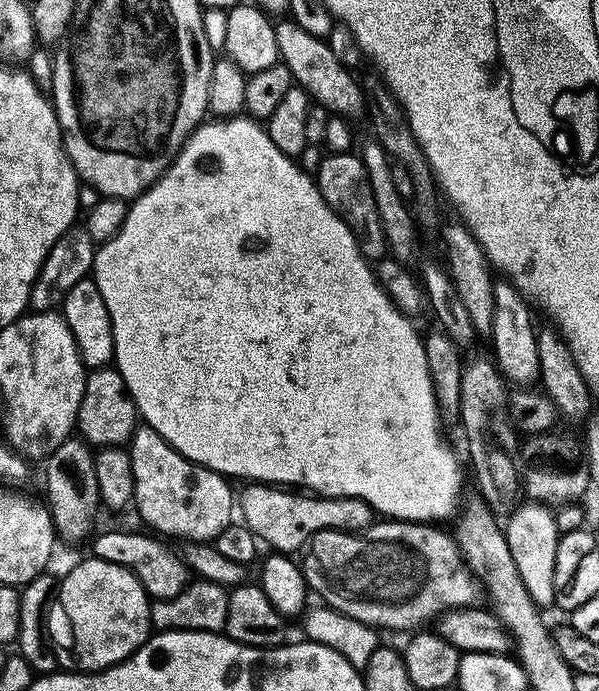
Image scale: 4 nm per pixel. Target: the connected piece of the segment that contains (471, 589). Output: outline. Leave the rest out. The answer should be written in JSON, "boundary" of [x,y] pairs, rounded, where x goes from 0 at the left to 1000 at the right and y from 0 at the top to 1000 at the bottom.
{"boundary":[[[636,751],[604,770],[533,770],[524,773],[506,800],[508,841],[516,852],[536,863],[549,880],[564,883],[619,909],[688,918],[743,887],[790,878],[805,857],[805,845],[781,821],[760,774],[740,770],[726,757],[698,758],[693,753]]]}

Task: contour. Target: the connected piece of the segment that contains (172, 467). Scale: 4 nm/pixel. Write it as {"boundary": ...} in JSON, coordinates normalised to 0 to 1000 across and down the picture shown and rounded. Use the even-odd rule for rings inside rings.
{"boundary":[[[229,618],[217,638],[224,674],[224,735],[269,777],[295,776],[295,783],[359,783],[389,757],[391,712],[376,690],[317,669],[290,651],[255,619]]]}

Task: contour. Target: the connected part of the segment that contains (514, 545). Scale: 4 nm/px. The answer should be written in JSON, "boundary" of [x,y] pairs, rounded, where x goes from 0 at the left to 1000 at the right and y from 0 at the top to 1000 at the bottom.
{"boundary":[[[870,726],[856,741],[846,742],[840,766],[858,819],[865,819],[865,836],[871,836],[871,848],[878,848],[885,865],[898,877],[927,876],[925,802],[932,802],[932,784],[938,774],[928,760],[927,740],[903,726]]]}

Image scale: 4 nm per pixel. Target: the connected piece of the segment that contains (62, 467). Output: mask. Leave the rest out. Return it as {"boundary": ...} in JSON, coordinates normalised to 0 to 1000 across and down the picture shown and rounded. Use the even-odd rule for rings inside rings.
{"boundary":[[[115,634],[77,661],[80,679],[73,683],[73,695],[80,699],[80,725],[77,734],[87,742],[87,758],[93,764],[95,777],[107,781],[149,780],[154,764],[154,744],[169,734],[164,692],[157,692],[157,669],[160,661],[145,637]]]}

